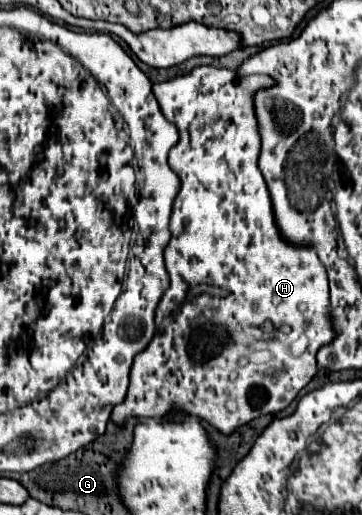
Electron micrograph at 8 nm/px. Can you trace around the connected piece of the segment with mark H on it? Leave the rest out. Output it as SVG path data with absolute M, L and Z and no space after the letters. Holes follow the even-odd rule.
M201 65L195 67L191 73L181 75L177 79L171 81L163 81L153 85L153 93L159 101L159 107L163 111L163 115L173 121L179 129L179 143L169 151L169 165L171 169L177 173L177 177L181 179L181 189L175 197L173 203L173 213L171 213L171 241L165 247L165 267L169 273L169 289L165 291L165 295L161 297L157 309L155 309L155 337L151 339L151 343L147 345L145 351L141 351L137 355L137 359L133 361L131 367L131 383L129 383L129 391L127 397L121 405L117 405L113 409L111 421L115 425L125 425L125 421L129 417L165 417L171 411L183 411L187 415L195 415L203 421L207 421L209 425L213 425L219 433L223 435L231 435L237 427L247 425L249 421L261 417L261 415L269 415L269 413L277 413L283 411L291 405L291 401L299 395L299 391L313 379L313 375L317 373L317 351L323 345L329 345L335 335L337 329L333 327L333 317L331 317L331 307L329 307L329 285L327 285L327 271L323 267L323 263L319 261L317 253L313 251L311 245L293 245L289 241L283 239L277 223L275 223L275 215L273 215L273 205L271 205L271 195L269 189L265 185L265 179L257 167L257 159L259 159L259 151L261 151L261 137L259 137L259 123L257 123L257 115L253 109L253 95L261 89L269 89L273 87L275 79L267 77L267 75L247 75L247 77L239 77L235 71L231 69L217 69L213 65ZM263 321L271 321L275 327L281 325L289 325L291 331L295 335L301 335L305 331L309 345L307 351L301 357L293 357L289 353L287 343L283 341L271 341L267 339L267 335L259 329L259 325ZM229 343L229 353L221 353L221 349Z

